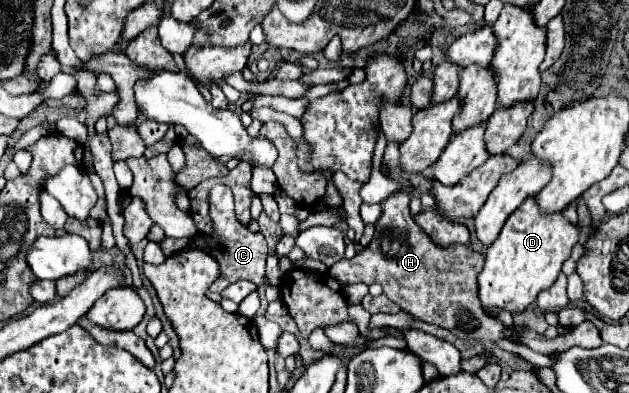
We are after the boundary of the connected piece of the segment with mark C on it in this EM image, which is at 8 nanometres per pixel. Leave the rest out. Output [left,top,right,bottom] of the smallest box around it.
[208,184,268,292]

